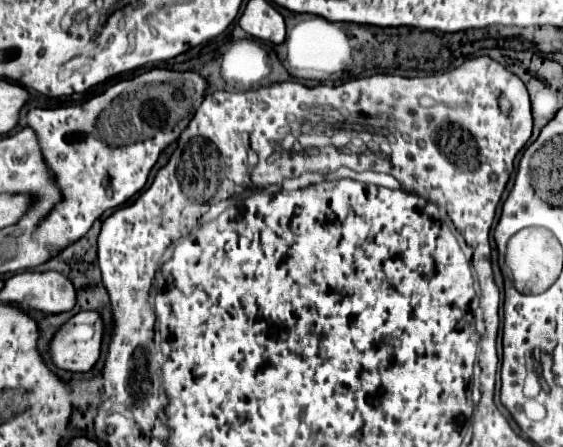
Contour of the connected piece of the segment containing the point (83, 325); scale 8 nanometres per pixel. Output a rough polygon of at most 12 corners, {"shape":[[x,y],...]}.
{"shape":[[95,311],[65,321],[49,343],[55,367],[89,371],[101,353]]}

